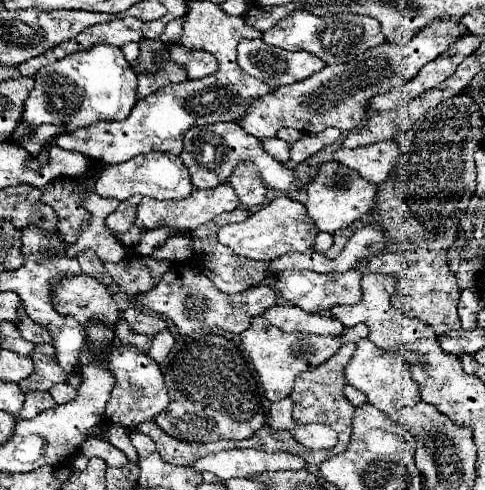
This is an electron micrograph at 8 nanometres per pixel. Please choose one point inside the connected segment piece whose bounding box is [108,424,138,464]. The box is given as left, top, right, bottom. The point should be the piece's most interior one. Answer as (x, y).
(117, 436)

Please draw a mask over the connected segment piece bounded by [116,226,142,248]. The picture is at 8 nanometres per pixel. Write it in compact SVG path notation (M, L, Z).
M132 226L128 232L124 232L124 234L116 234L116 236L118 236L118 242L120 242L122 246L134 248L134 246L136 246L136 242L138 242L138 238L140 238L140 232L142 232L142 228Z

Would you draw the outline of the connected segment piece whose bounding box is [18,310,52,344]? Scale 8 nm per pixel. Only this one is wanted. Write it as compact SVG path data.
M22 310L22 320L20 320L20 324L18 324L18 330L20 330L20 334L26 338L26 340L30 340L30 342L34 342L34 344L52 344L52 336L50 336L50 332L46 330L46 328L42 328L42 326L38 326L36 322L32 322L28 316L26 316L26 312Z

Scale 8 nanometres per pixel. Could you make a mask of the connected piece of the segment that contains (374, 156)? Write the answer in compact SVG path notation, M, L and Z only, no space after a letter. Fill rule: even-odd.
M394 140L362 146L356 150L338 148L334 152L334 160L356 170L360 176L364 176L374 184L382 184L388 178L392 166L396 164L396 158L398 158L398 146Z

